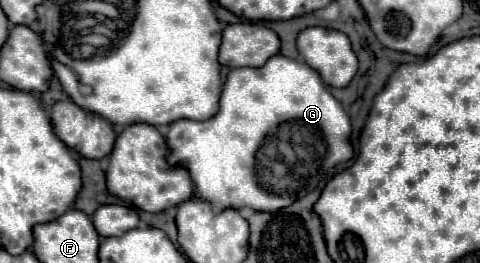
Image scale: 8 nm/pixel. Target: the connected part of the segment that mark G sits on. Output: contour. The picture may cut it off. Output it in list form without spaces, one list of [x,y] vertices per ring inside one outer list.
[[[273,55],[261,67],[237,67],[229,71],[221,93],[221,107],[215,117],[207,121],[179,119],[171,123],[165,137],[169,145],[167,161],[189,171],[199,197],[209,201],[215,211],[241,207],[279,211],[307,191],[311,175],[319,171],[319,165],[337,167],[353,157],[349,133],[349,115],[325,87],[319,73],[297,59]]]

